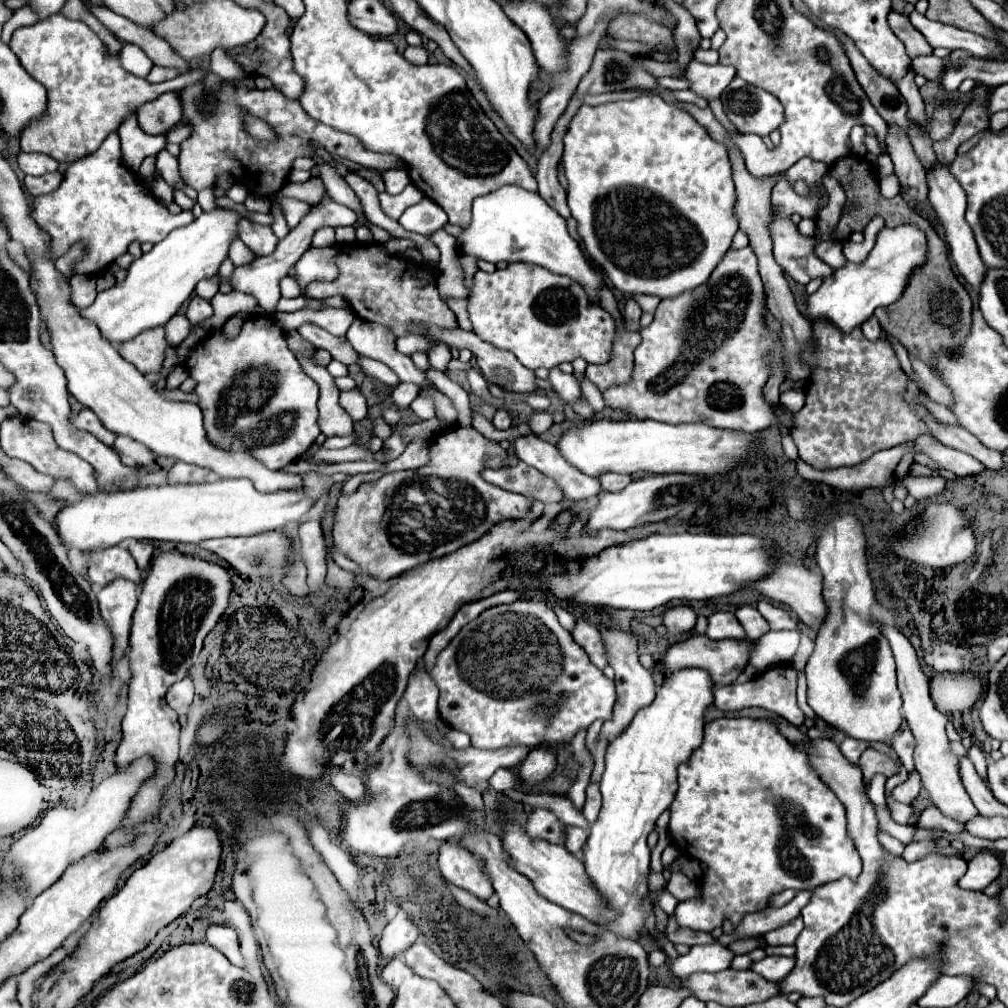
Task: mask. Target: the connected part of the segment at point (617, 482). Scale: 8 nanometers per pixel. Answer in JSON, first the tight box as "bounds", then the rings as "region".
{"bounds":[599,474,633,492],"region":[[[607,474],[607,476],[599,476],[599,482],[603,486],[605,492],[621,492],[633,478],[631,476],[623,476],[623,474]]]}

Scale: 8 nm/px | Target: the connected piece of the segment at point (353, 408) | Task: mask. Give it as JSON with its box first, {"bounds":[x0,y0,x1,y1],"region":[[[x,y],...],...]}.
{"bounds":[339,388,367,422],"region":[[[357,388],[351,390],[351,392],[341,392],[339,406],[351,416],[353,422],[359,422],[359,420],[363,420],[367,416],[365,398],[363,398],[363,394]]]}

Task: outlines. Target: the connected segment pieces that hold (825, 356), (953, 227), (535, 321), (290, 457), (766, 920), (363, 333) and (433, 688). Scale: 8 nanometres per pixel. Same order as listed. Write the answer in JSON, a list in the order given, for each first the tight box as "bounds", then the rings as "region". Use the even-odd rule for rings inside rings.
[{"bounds":[791,318,931,470],"region":[[[817,318],[811,322],[813,342],[801,352],[803,364],[811,368],[811,376],[805,384],[805,406],[793,416],[791,438],[799,448],[799,458],[817,470],[831,470],[841,466],[857,466],[871,458],[875,452],[903,444],[907,440],[917,440],[923,434],[931,436],[929,426],[923,422],[917,406],[927,408],[923,396],[911,394],[907,390],[909,376],[903,372],[897,354],[887,338],[867,340],[861,328],[853,332],[839,332],[827,318]]]},{"bounds":[927,164,985,288],"region":[[[935,164],[933,168],[927,170],[927,186],[929,186],[929,204],[933,206],[943,230],[945,230],[945,242],[949,246],[949,254],[951,260],[955,264],[955,268],[959,270],[959,274],[973,286],[979,288],[979,284],[983,282],[983,274],[985,274],[985,264],[979,256],[979,248],[975,244],[971,226],[965,220],[965,192],[961,188],[961,184],[957,182],[957,178],[951,174],[951,166],[949,164]]]},{"bounds":[469,262,615,370],"region":[[[521,262],[509,264],[493,274],[481,270],[475,274],[475,284],[469,292],[469,318],[477,336],[501,350],[513,352],[529,370],[549,370],[575,358],[605,364],[615,332],[611,314],[593,306],[575,280]]]},{"bounds":[187,314,321,470],"region":[[[259,314],[247,318],[233,338],[213,332],[211,338],[199,342],[189,356],[187,370],[191,378],[197,380],[195,392],[205,416],[207,438],[219,448],[251,452],[257,460],[263,460],[267,468],[281,470],[297,460],[321,434],[317,424],[319,386],[299,368],[275,320],[269,322],[269,318]],[[255,356],[259,356],[259,364],[255,364]],[[249,368],[261,368],[259,390],[247,390],[245,394],[229,392],[233,380]]]},{"bounds":[719,892,811,944],"region":[[[799,892],[789,904],[781,906],[781,908],[767,908],[765,912],[759,914],[749,914],[741,920],[741,924],[735,928],[735,936],[721,936],[719,942],[721,944],[731,944],[731,940],[737,938],[751,938],[751,936],[763,936],[779,926],[789,924],[791,920],[795,920],[801,914],[801,908],[811,900],[811,892]]]},{"bounds":[347,318,431,386],"region":[[[357,318],[347,332],[347,340],[357,350],[357,354],[387,364],[401,378],[401,382],[415,382],[421,386],[431,384],[425,378],[425,372],[413,366],[409,356],[397,352],[395,348],[397,336],[385,324],[367,322],[367,320]]]},{"bounds":[403,662,439,722],"region":[[[419,662],[417,668],[411,672],[409,684],[407,684],[407,690],[403,696],[409,702],[411,714],[417,720],[425,720],[425,722],[439,720],[439,712],[437,712],[439,690],[437,690],[437,684],[431,678],[431,674],[427,672],[423,662]]]}]

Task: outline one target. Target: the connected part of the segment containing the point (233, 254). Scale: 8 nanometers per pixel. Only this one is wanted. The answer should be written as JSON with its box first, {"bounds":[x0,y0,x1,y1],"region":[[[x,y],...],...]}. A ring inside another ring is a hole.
{"bounds":[228,238,255,267],"region":[[[239,238],[232,241],[228,256],[236,267],[251,263],[255,257]]]}

